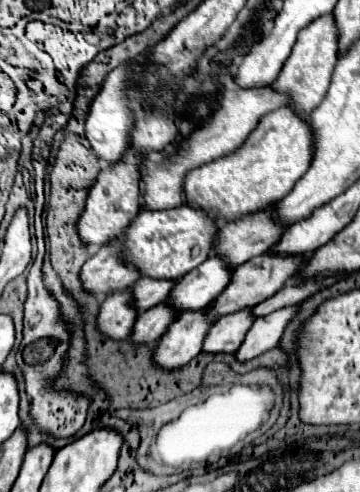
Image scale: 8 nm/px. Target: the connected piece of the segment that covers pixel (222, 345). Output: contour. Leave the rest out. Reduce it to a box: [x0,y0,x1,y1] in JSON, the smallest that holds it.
[203,310,253,354]

